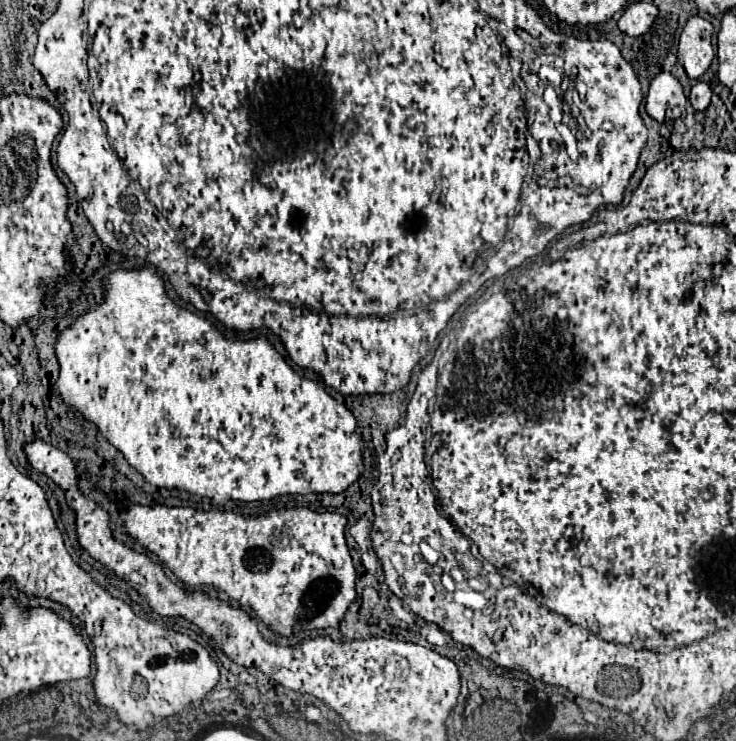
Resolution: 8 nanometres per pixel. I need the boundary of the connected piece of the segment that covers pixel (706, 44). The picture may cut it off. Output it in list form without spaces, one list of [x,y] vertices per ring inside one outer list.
[[[691,17],[681,33],[677,57],[679,63],[685,67],[689,79],[693,81],[707,71],[707,67],[715,57],[711,35],[713,35],[713,25],[703,17]]]

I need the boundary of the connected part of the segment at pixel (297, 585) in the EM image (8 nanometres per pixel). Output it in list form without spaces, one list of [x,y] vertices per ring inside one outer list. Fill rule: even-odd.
[[[141,507],[121,511],[125,531],[159,555],[185,585],[213,585],[245,607],[251,607],[273,631],[291,635],[297,629],[337,627],[355,599],[355,567],[345,543],[347,519],[339,513],[279,509],[263,517],[241,517],[229,511],[195,511],[189,507]]]

